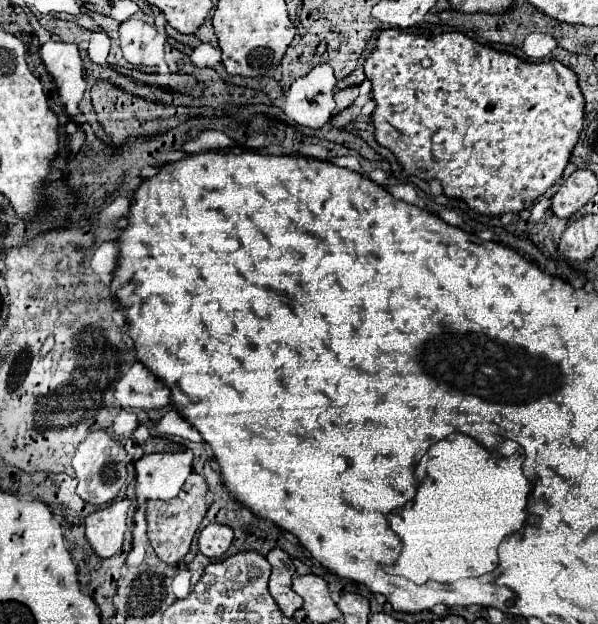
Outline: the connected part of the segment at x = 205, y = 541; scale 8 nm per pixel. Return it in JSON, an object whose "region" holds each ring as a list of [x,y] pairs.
{"region":[[[208,524],[198,534],[198,548],[208,558],[220,558],[232,544],[232,530],[224,524]]]}

